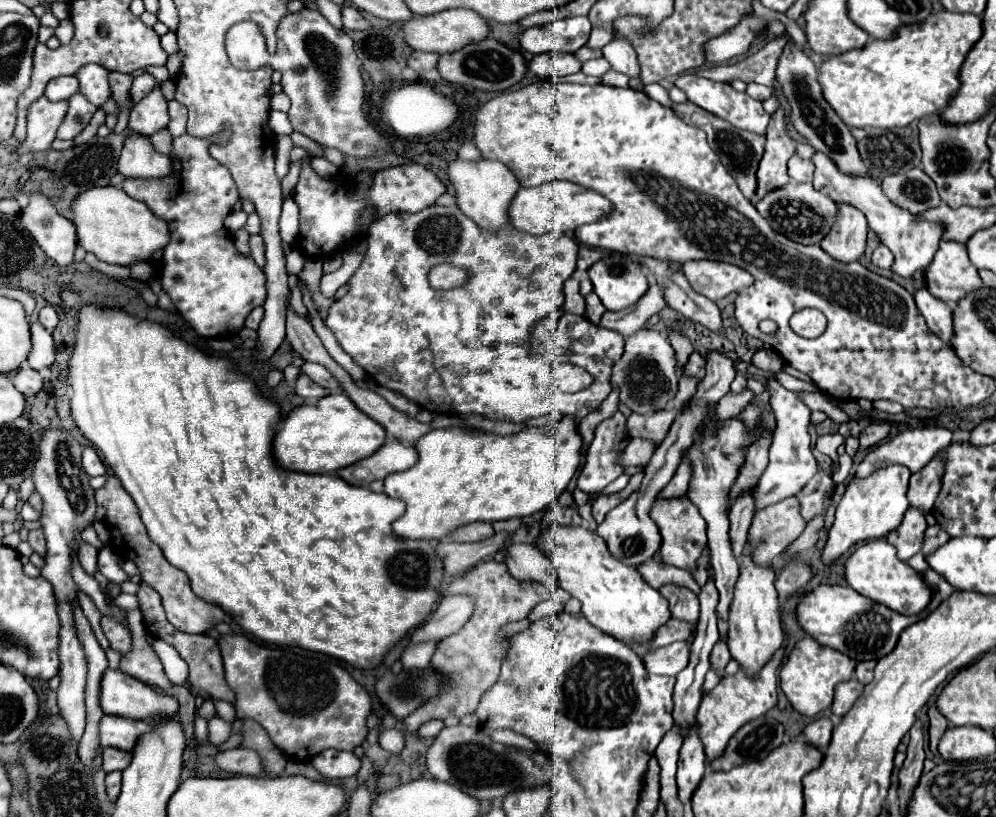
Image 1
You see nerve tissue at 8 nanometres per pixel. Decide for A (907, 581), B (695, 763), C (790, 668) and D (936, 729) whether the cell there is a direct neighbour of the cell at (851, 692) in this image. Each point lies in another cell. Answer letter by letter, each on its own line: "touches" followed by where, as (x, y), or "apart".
A: apart
B: apart
C: touches (834, 691)
D: apart

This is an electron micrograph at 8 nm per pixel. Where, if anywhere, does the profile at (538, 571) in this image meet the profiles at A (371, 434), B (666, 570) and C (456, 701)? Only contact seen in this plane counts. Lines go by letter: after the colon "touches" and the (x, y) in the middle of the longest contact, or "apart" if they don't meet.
A: apart
B: apart
C: touches (525, 581)

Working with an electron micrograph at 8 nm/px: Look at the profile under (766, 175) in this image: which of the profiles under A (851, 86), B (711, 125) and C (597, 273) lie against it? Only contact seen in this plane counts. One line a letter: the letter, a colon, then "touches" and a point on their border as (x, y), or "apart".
A: apart
B: touches (757, 168)
C: apart

